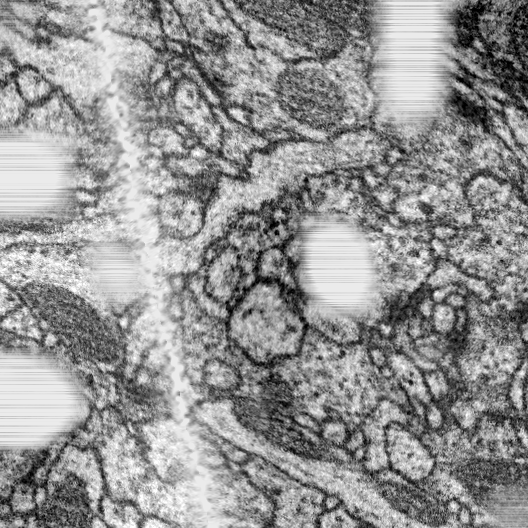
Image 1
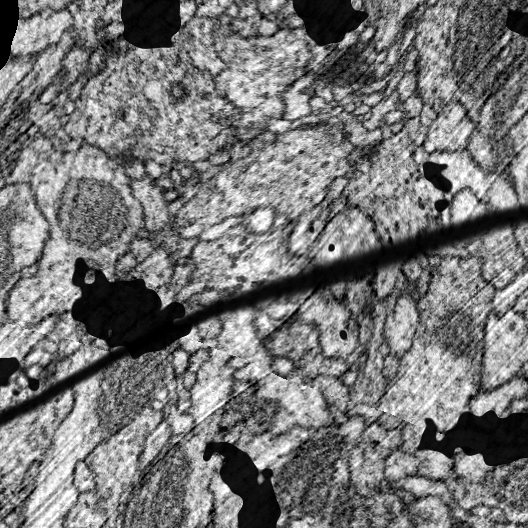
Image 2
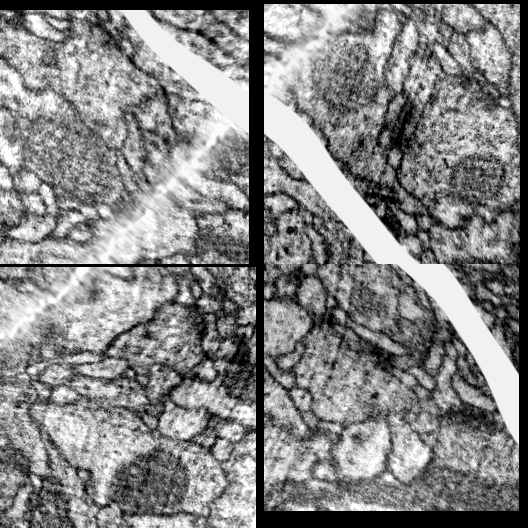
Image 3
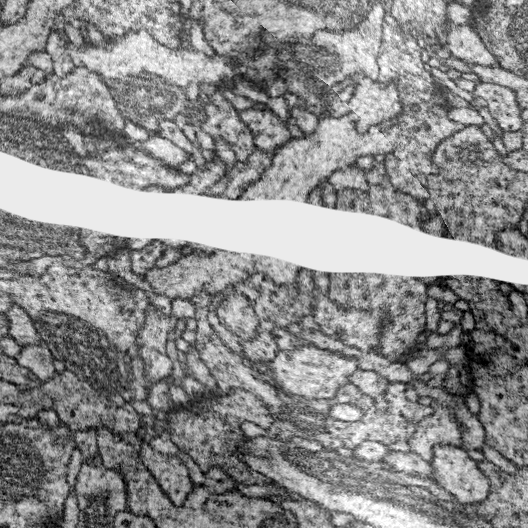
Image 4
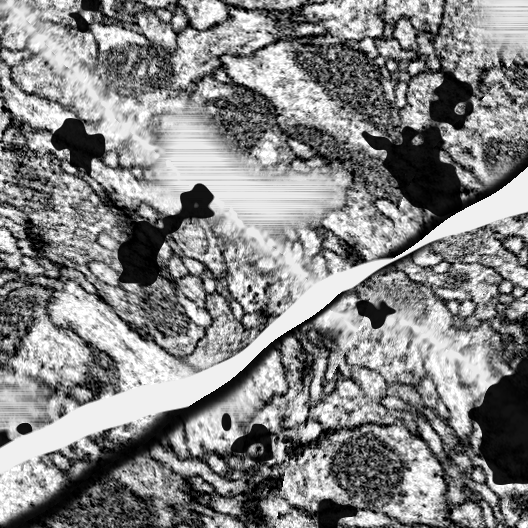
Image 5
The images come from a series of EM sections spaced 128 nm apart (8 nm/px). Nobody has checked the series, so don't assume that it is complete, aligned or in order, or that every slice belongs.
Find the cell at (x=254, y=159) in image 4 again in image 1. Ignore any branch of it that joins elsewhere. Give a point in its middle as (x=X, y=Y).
(x=183, y=213)

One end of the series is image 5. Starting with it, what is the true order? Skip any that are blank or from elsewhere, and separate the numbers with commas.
5, 3, 2, 1, 4

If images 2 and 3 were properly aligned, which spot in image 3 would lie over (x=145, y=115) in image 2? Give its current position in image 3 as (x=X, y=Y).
(x=431, y=132)

